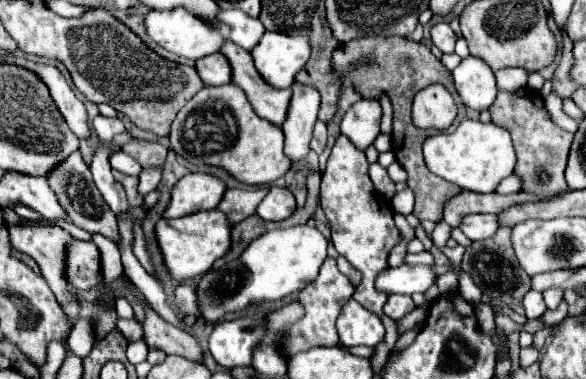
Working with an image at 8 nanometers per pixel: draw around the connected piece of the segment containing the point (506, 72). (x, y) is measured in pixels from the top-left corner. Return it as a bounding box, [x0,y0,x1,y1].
[496,68,528,92]

